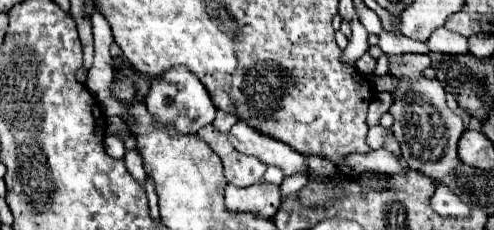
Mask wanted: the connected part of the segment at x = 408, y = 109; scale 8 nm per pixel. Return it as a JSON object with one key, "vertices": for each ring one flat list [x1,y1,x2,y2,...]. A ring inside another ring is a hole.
{"vertices":[[400,54,400,56,390,56,390,74,396,76,400,80,400,88,394,90,394,106,390,108,390,114,394,116,394,126,392,132,400,142,402,148,402,156,406,160,406,164,412,170,418,170,426,176,430,176,432,180,442,180,444,176,452,174,458,164,458,140,464,132,464,124,462,118,458,114,454,114,448,104,446,104,446,92,442,88,442,84,438,80,428,80,422,76,422,70,430,66,430,56,422,56,422,54]]}

